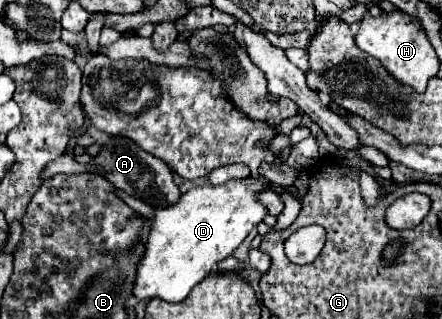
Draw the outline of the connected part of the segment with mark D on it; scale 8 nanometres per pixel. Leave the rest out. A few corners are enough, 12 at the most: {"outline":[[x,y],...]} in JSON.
{"outline":[[266,178],[192,188],[148,216],[134,296],[182,302],[268,214]]}

